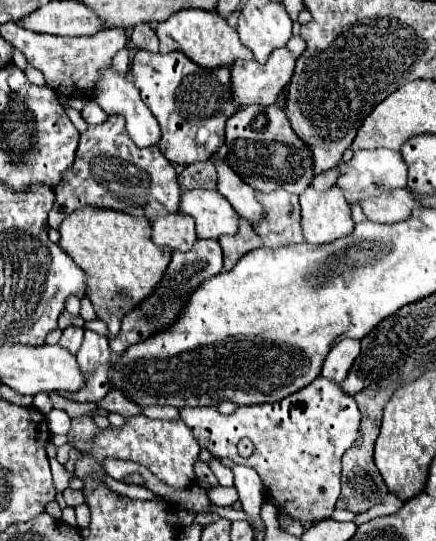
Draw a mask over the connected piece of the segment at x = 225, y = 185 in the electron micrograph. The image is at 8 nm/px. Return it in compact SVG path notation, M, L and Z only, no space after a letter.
M212 155L210 161L218 171L218 193L226 197L230 205L236 209L236 213L246 221L256 223L258 219L262 219L262 205L254 199L254 189L248 183L244 183L238 175L234 175L226 159L216 159Z

